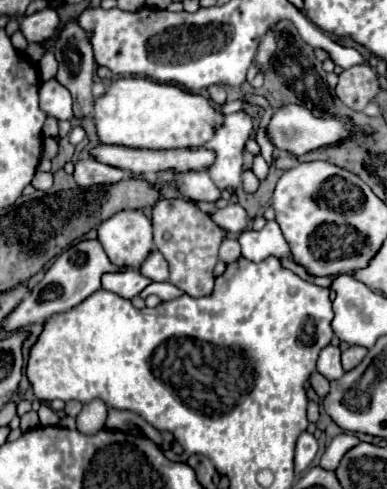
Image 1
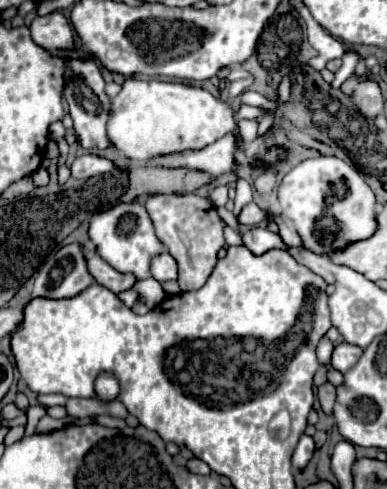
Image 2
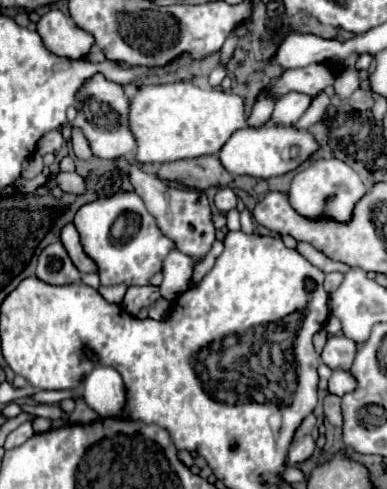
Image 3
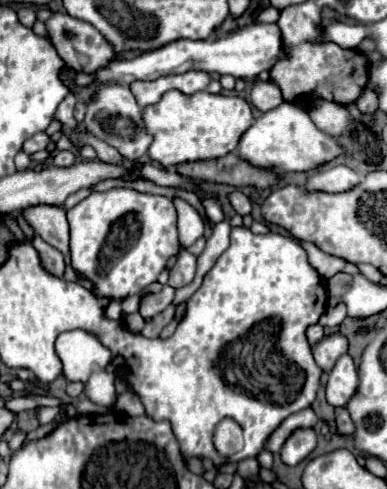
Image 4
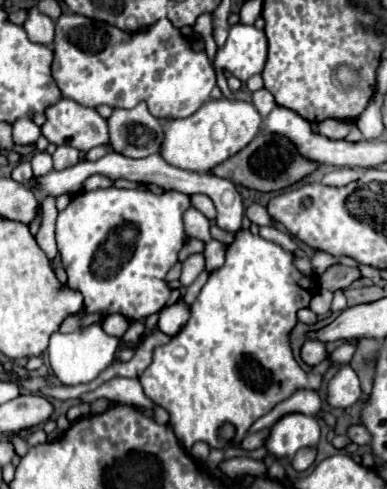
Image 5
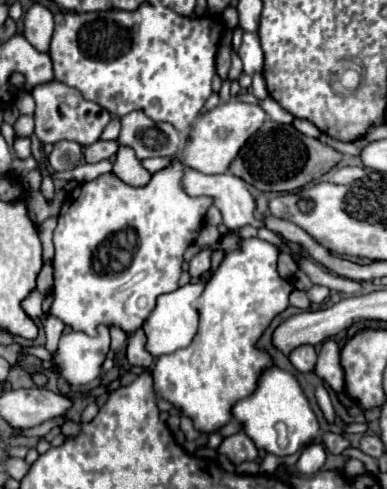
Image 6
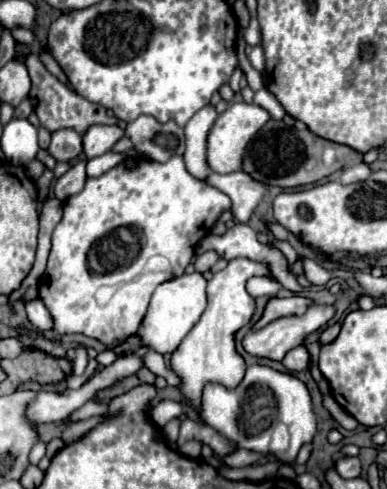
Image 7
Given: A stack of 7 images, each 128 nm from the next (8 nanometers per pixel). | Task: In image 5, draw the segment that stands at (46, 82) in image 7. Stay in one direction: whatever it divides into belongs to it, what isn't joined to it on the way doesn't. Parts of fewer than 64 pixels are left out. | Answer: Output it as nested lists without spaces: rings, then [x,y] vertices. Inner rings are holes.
[[[60,98],[46,110],[48,122],[42,126],[42,134],[56,146],[72,146],[88,152],[94,146],[108,146],[108,124],[94,110],[80,106],[74,100]]]

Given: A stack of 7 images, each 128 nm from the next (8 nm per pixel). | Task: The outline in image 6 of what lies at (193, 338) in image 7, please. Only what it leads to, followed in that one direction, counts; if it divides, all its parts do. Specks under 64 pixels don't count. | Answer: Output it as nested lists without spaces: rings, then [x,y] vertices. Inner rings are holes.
[[[260,238],[242,240],[236,250],[226,254],[224,262],[220,264],[212,280],[206,284],[200,296],[200,304],[196,304],[200,312],[200,324],[192,344],[172,354],[160,356],[154,362],[152,380],[156,394],[168,400],[184,416],[188,416],[198,432],[210,434],[220,430],[224,424],[228,424],[232,420],[232,406],[238,400],[248,398],[256,390],[260,374],[274,366],[272,356],[268,352],[258,350],[256,342],[262,338],[266,326],[270,326],[272,320],[290,306],[288,296],[294,290],[292,280],[280,278],[276,264],[278,264],[278,248],[274,244]]]

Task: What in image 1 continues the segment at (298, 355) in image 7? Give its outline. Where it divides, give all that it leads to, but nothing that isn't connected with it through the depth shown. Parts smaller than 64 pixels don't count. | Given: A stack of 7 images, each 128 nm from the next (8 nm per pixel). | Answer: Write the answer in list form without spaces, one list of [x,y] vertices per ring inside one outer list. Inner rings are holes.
[[[350,346],[346,352],[342,352],[342,366],[356,366],[360,360],[368,354],[366,348],[362,346]]]

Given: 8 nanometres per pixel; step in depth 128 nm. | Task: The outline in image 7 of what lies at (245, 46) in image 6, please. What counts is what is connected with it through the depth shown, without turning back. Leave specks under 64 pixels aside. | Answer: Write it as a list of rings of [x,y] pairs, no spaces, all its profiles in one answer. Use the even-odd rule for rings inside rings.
[[[254,46],[254,48],[250,50],[250,54],[248,54],[248,60],[250,60],[252,68],[264,70],[264,50],[262,50],[262,46]]]

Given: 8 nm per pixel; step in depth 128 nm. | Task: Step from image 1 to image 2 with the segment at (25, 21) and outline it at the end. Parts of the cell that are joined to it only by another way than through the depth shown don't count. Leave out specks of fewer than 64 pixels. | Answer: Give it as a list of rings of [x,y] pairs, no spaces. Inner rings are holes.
[[[52,12],[46,16],[36,16],[30,24],[32,40],[46,50],[70,50],[74,44],[72,28],[68,20],[60,12]]]

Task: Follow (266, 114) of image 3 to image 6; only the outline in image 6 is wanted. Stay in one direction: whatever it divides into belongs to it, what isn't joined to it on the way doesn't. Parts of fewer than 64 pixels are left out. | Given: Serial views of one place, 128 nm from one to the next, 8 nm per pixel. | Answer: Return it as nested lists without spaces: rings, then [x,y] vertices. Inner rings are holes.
[[[256,74],[256,76],[252,76],[252,78],[254,78],[252,94],[256,96],[256,100],[264,100],[264,98],[268,98],[268,90],[266,90],[266,82],[264,82],[262,74]]]

